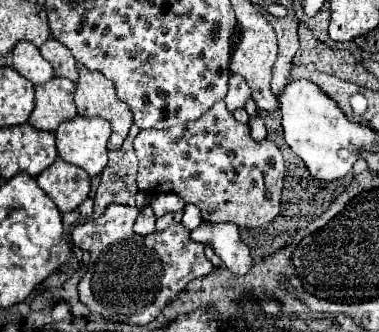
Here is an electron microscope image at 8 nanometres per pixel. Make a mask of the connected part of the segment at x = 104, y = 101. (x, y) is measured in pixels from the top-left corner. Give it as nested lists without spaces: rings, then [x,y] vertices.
[[[80,66],[80,78],[76,82],[76,108],[82,116],[100,116],[112,124],[112,136],[108,140],[110,150],[118,150],[132,126],[132,114],[128,106],[116,96],[114,84],[100,72],[90,72]]]

